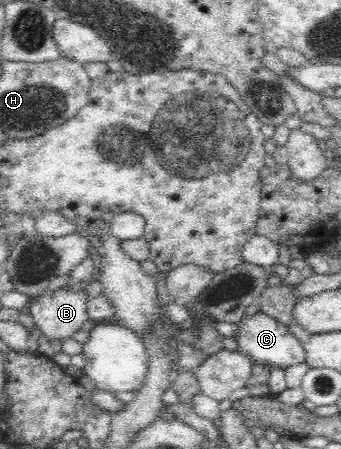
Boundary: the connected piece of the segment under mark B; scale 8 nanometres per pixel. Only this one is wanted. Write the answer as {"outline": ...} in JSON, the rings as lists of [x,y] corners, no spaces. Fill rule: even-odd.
{"outline":[[[65,285],[34,298],[27,311],[48,341],[63,342],[90,325],[88,299],[84,288]]]}

